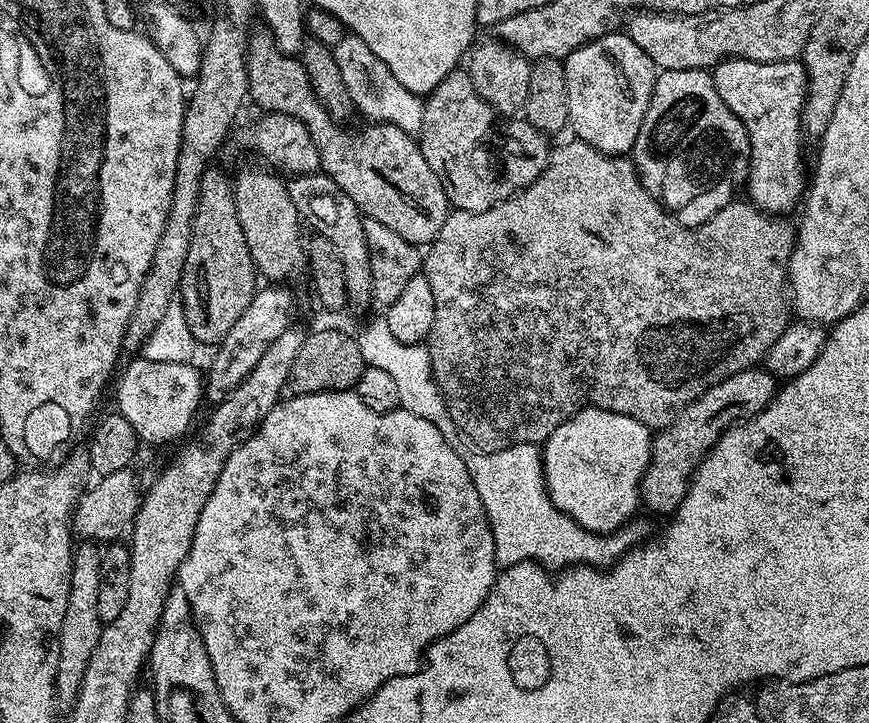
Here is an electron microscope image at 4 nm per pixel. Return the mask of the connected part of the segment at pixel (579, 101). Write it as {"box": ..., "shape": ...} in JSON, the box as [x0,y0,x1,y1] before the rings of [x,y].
{"box":[562,30,656,156],"shape":[[[620,30],[578,46],[578,50],[564,57],[562,63],[566,74],[571,135],[607,156],[631,153],[656,85],[656,63],[642,46],[638,46],[638,42]]]}

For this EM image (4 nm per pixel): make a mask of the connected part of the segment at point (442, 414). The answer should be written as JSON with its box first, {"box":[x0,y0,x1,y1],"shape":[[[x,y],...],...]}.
{"box":[357,318,458,441],"shape":[[[383,318],[370,321],[361,332],[358,332],[357,340],[365,365],[369,368],[386,370],[386,374],[390,374],[390,379],[397,384],[400,408],[410,414],[418,414],[418,418],[426,418],[426,422],[438,426],[438,430],[447,440],[455,441],[458,433],[454,422],[448,417],[444,395],[432,377],[432,363],[427,347],[424,344],[398,342],[398,338],[390,334],[390,326],[386,326]]]}

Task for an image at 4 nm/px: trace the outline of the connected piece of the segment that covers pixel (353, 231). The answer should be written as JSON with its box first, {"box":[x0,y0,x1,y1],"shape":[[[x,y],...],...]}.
{"box":[287,171,373,308],"shape":[[[323,171],[305,172],[302,176],[292,176],[287,181],[288,193],[294,202],[301,221],[314,230],[315,235],[326,238],[332,243],[338,258],[342,258],[342,270],[346,273],[348,304],[364,308],[373,303],[372,279],[370,278],[370,250],[366,246],[365,217],[359,206],[334,182],[334,178],[324,175]]]}

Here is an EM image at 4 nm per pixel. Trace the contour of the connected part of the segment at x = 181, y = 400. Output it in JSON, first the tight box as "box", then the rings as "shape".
{"box":[115,358,206,444],"shape":[[[132,358],[128,365],[123,368],[122,371],[119,373],[118,379],[115,381],[116,384],[116,404],[115,407],[118,409],[120,415],[126,418],[126,422],[130,422],[130,426],[134,426],[134,430],[136,431],[137,436],[140,437],[141,441],[147,442],[148,440],[152,444],[168,444],[171,440],[176,440],[179,438],[180,435],[183,434],[184,431],[187,430],[188,427],[192,424],[192,419],[196,416],[196,411],[200,408],[200,400],[202,404],[202,397],[205,395],[206,388],[205,385],[202,383],[202,376],[195,372],[192,369],[193,365],[191,363],[186,364],[179,364],[178,362],[150,362],[149,360],[143,358]]]}

